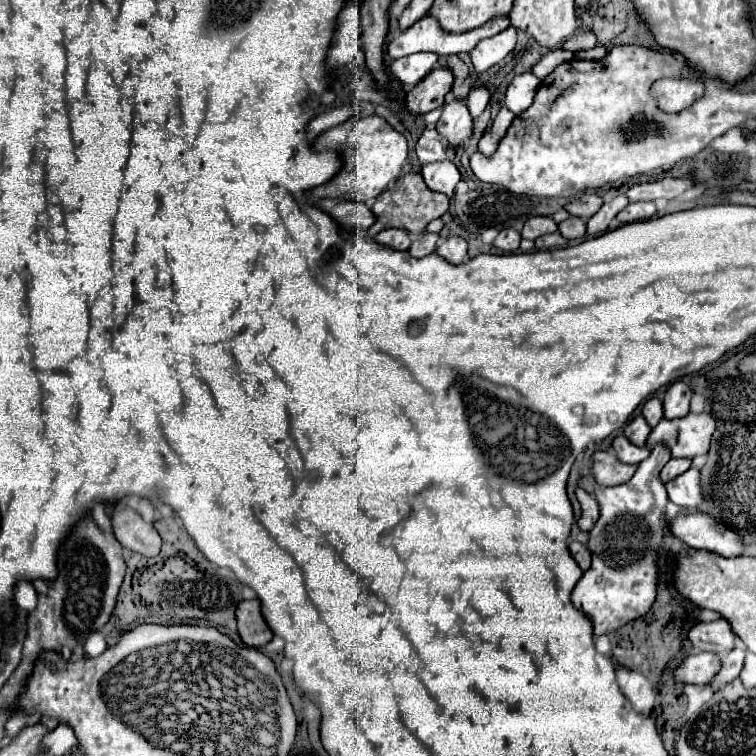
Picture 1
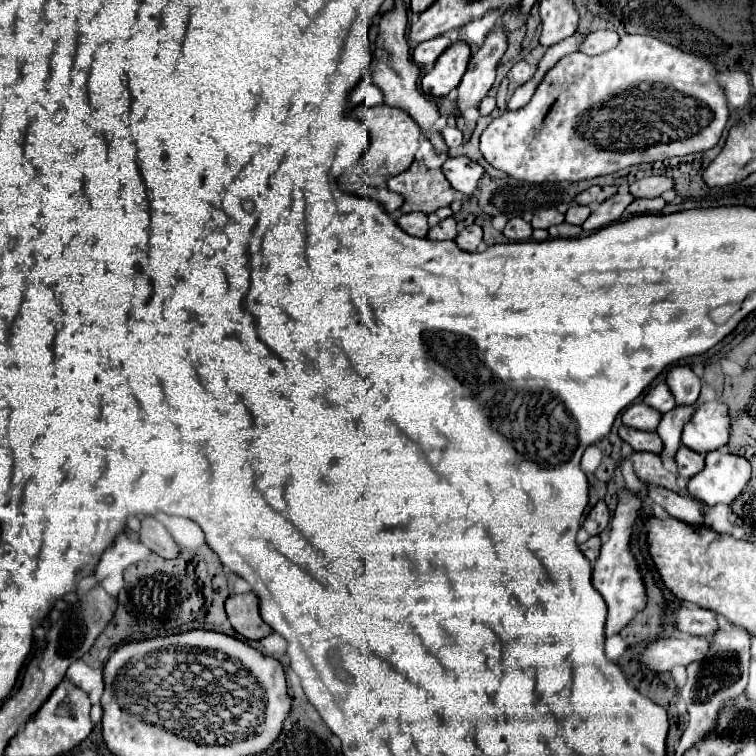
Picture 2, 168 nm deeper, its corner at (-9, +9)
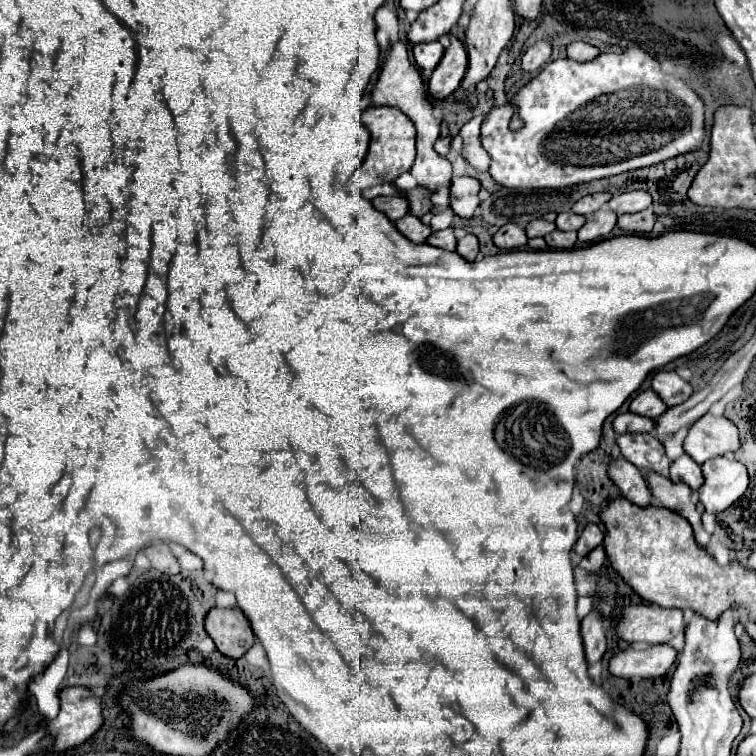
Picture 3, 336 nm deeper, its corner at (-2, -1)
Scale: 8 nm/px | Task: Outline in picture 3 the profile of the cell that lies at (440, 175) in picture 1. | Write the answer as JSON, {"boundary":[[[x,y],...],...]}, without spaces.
{"boundary":[[[453,177],[451,179],[451,209],[463,219],[471,219],[479,207],[477,191],[481,189],[479,181],[473,177]]]}

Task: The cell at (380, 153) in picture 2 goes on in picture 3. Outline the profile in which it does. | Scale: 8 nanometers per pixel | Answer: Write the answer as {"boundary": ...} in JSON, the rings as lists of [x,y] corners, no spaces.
{"boundary":[[[367,107],[363,123],[371,133],[369,153],[365,161],[365,187],[393,183],[401,173],[409,171],[415,161],[415,127],[407,115],[395,107]]]}

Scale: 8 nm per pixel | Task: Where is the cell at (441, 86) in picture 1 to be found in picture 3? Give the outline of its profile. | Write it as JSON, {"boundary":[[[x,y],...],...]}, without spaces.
{"boundary":[[[451,37],[451,47],[445,49],[443,59],[435,67],[435,71],[431,73],[431,79],[427,83],[431,97],[445,99],[447,95],[451,95],[459,87],[459,83],[465,75],[465,69],[467,69],[465,45],[457,37]]]}

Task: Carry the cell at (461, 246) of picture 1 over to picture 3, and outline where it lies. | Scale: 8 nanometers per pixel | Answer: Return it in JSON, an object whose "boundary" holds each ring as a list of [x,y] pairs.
{"boundary":[[[465,235],[463,239],[457,241],[457,253],[467,259],[467,261],[475,261],[477,253],[479,253],[479,243],[475,235]]]}

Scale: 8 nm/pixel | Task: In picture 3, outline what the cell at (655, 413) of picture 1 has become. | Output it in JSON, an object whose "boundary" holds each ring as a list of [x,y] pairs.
{"boundary":[[[641,391],[633,401],[631,401],[631,407],[629,407],[633,413],[637,415],[643,415],[643,417],[651,417],[651,419],[657,419],[661,417],[665,411],[667,411],[667,405],[659,399],[659,395],[655,395],[655,391]]]}

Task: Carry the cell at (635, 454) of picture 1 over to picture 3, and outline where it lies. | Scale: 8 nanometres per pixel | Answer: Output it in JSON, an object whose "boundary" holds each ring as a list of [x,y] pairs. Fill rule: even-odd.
{"boundary":[[[625,433],[625,435],[619,435],[617,437],[617,445],[621,449],[621,455],[633,463],[635,467],[639,469],[649,469],[649,471],[663,471],[669,467],[669,459],[665,455],[665,449],[663,445],[657,441],[657,437],[653,433],[641,433],[641,435],[631,435],[631,433]],[[651,449],[657,449],[661,453],[661,461],[659,463],[649,463],[647,461],[647,453]]]}

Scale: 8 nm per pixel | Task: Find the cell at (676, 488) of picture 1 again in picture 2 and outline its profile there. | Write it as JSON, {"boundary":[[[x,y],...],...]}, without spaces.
{"boundary":[[[726,449],[710,451],[704,471],[688,481],[688,491],[706,505],[732,503],[750,481],[750,473],[752,467],[746,457],[728,453]]]}

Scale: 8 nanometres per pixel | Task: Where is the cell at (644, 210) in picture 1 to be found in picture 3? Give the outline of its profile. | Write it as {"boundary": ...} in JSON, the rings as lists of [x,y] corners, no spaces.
{"boundary":[[[645,209],[639,213],[627,213],[627,215],[619,217],[617,225],[631,233],[649,233],[655,225],[655,213],[653,213],[653,209]]]}

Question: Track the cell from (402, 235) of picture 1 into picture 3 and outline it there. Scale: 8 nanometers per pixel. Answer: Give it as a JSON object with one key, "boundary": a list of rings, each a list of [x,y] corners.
{"boundary":[[[405,215],[395,221],[395,227],[413,243],[425,243],[425,239],[431,235],[431,227],[423,225],[417,217]]]}

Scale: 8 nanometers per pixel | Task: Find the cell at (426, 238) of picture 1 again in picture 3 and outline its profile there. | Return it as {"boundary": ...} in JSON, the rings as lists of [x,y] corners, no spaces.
{"boundary":[[[451,227],[449,229],[443,229],[443,231],[437,231],[437,233],[431,233],[427,237],[427,243],[433,245],[433,247],[441,247],[445,251],[455,251],[455,245],[457,245]]]}

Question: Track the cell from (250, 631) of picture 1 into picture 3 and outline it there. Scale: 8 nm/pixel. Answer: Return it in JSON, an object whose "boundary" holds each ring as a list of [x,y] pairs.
{"boundary":[[[215,607],[205,619],[205,629],[215,641],[217,649],[233,659],[243,657],[255,643],[251,623],[247,617],[243,617],[243,611],[239,611],[239,607]]]}

